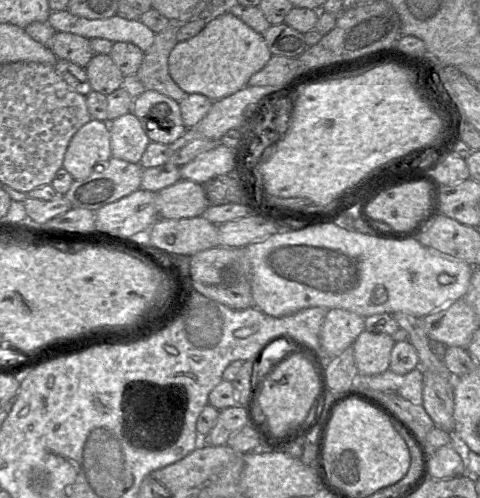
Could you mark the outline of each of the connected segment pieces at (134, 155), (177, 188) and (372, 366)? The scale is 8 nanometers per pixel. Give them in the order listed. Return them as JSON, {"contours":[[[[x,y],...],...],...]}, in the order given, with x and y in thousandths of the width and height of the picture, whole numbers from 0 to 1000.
{"contours":[[[[271,223],[225,249],[233,315],[271,327],[290,327],[313,287],[290,239]]],[[[375,359],[323,386],[323,412],[331,438],[373,442],[419,434],[435,404],[423,371]]],[[[750,669],[733,693],[746,749],[773,755],[808,743],[821,693],[823,685],[804,669]]]]}

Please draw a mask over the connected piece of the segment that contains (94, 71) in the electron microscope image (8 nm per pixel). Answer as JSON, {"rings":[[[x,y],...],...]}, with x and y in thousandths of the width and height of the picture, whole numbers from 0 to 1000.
{"rings":[[[198,108],[177,135],[194,183],[227,191],[252,175],[258,151],[229,108]]]}

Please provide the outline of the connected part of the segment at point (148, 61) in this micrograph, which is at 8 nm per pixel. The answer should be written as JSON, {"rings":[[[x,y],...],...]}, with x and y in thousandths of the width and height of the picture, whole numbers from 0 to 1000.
{"rings":[[[354,42],[335,64],[323,68],[315,94],[300,104],[300,116],[283,151],[304,181],[321,181],[375,207],[388,189],[358,159],[350,141],[350,114],[371,86],[369,64],[381,42]]]}

